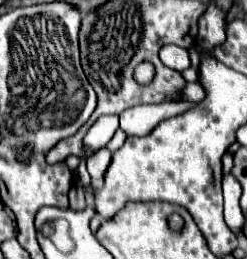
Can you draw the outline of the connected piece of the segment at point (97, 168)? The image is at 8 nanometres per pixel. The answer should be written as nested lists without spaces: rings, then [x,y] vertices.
[[[101,148],[87,158],[87,170],[91,174],[93,188],[97,188],[97,184],[101,184],[101,176],[105,174],[105,168],[109,166],[109,160],[111,160],[111,152],[107,148]]]

